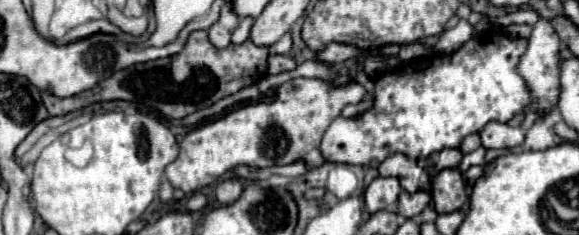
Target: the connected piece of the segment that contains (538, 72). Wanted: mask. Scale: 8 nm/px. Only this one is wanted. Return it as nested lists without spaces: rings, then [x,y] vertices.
[[[540,17],[532,29],[532,35],[528,37],[528,49],[518,63],[518,73],[528,83],[530,91],[532,91],[532,99],[542,113],[550,113],[560,95],[560,63],[562,63],[562,59],[560,59],[558,51],[560,51],[560,39],[558,39],[552,23],[544,17]]]

